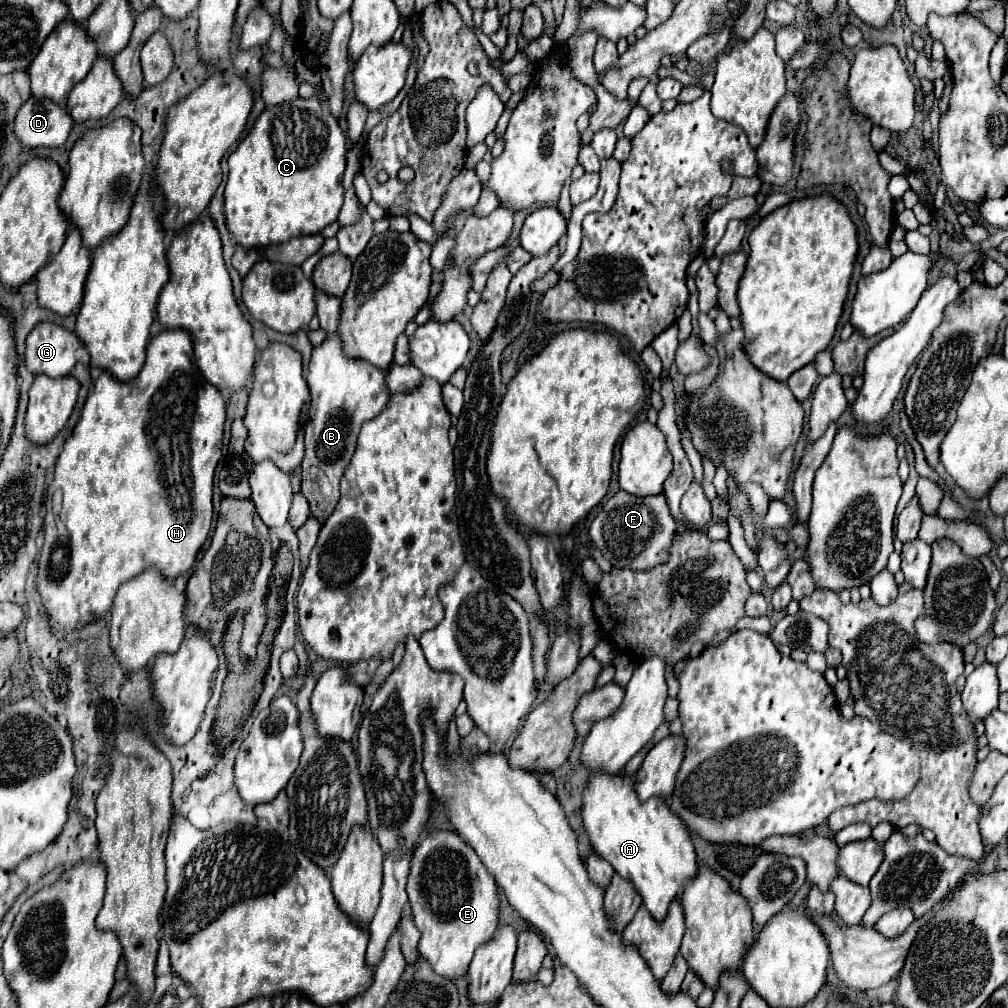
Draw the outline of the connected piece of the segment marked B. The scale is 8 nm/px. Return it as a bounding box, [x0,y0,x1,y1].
[301,334,391,524]

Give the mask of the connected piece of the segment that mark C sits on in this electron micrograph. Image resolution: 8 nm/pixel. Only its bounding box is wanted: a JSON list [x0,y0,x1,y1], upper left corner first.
[225,98,347,248]

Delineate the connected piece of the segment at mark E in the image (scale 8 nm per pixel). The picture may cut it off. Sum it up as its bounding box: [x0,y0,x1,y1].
[407,830,499,980]

